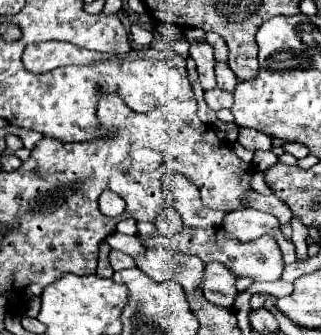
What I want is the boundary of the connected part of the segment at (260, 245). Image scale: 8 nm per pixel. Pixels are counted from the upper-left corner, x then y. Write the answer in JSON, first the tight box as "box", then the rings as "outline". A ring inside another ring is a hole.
{"box":[144,227,284,281],"outline":[[[182,227],[180,233],[176,235],[152,235],[144,241],[146,247],[166,247],[166,249],[174,249],[174,251],[182,251],[188,255],[196,255],[200,257],[204,263],[210,261],[218,261],[222,265],[226,265],[236,277],[250,277],[254,281],[278,281],[282,271],[284,271],[284,261],[282,261],[282,253],[278,247],[276,237],[272,235],[262,235],[256,241],[248,241],[242,243],[234,237],[228,239],[218,239],[214,229],[200,229],[200,227]]]}

